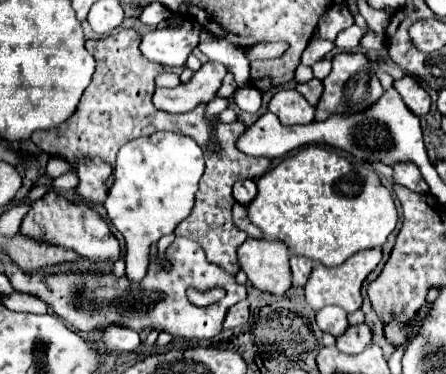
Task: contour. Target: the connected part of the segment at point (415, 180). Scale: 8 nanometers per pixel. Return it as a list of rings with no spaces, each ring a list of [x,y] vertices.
[[[396,162],[390,168],[394,170],[394,174],[392,174],[394,184],[406,186],[412,192],[418,192],[418,194],[426,194],[428,192],[428,184],[420,176],[420,170],[418,170],[418,166],[414,162]]]

